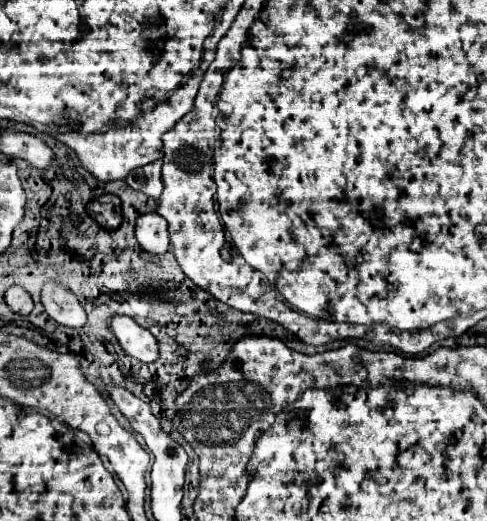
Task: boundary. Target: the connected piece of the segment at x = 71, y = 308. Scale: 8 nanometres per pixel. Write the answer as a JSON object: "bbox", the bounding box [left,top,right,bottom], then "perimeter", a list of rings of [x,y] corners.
{"bbox":[41,283,87,329],"perimeter":[[[47,283],[43,287],[41,301],[49,317],[55,319],[57,323],[65,327],[73,327],[73,329],[79,329],[85,325],[85,319],[87,319],[85,309],[69,289],[57,283]]]}

